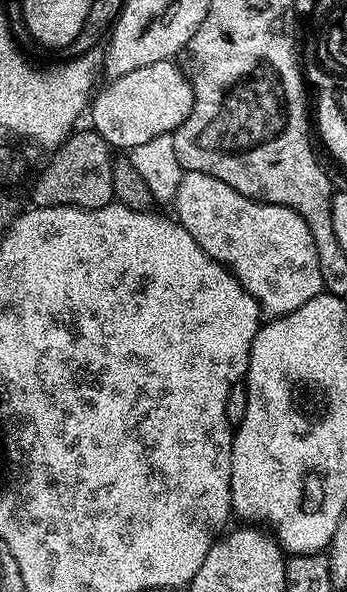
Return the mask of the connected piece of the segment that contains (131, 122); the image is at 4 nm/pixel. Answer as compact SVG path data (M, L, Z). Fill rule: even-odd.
M164 60L163 62L155 62L151 66L139 66L139 70L131 70L131 74L123 74L117 80L109 80L106 83L106 88L96 93L91 100L91 112L93 108L93 124L92 131L101 135L102 138L109 143L110 149L113 150L128 150L139 146L142 142L151 142L151 138L159 138L160 136L168 136L177 131L178 126L189 117L193 109L193 86L189 83L188 75L177 65L173 60Z

